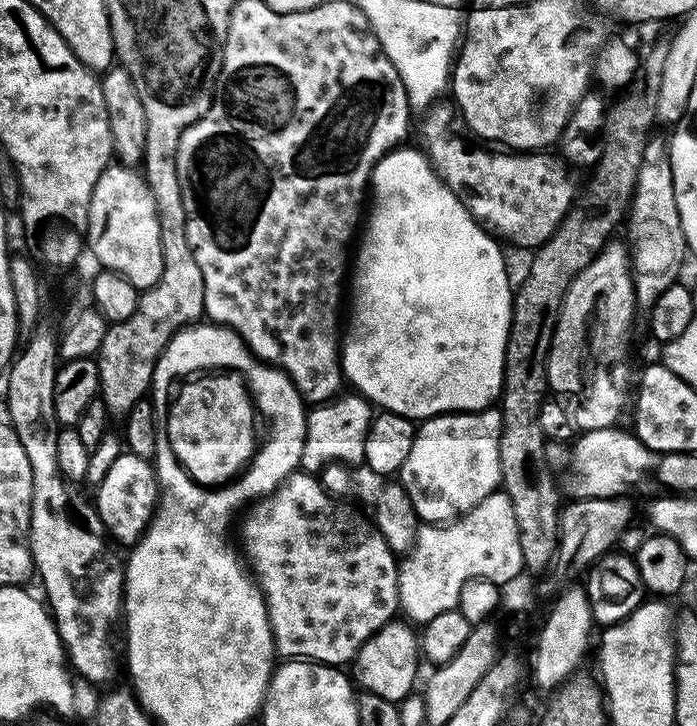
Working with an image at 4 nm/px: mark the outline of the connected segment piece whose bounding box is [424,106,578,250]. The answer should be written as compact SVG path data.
M436 106L427 113L428 121L424 124L424 136L428 139L428 148L426 147L426 155L432 165L436 170L437 176L440 180L448 187L448 189L455 194L455 196L464 203L464 208L469 212L469 214L474 217L477 224L483 226L493 237L499 238L501 241L509 240L512 244L517 244L520 248L528 248L527 250L535 250L540 247L540 245L547 242L548 239L552 237L555 230L561 222L564 220L564 216L567 215L572 209L574 201L577 199L578 191L576 192L576 184L572 181L572 176L568 171L570 171L569 165L565 163L559 155L553 154L553 156L548 156L552 154L545 154L543 151L537 150L535 152L514 152L511 150L492 150L496 152L487 152L484 148L468 148L466 141L460 137L460 132L456 129L457 121L454 119L454 112L451 107L440 108L441 106Z

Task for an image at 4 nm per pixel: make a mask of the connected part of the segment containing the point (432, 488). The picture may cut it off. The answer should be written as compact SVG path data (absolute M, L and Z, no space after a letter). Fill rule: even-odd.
M499 411L450 412L430 416L415 429L410 454L398 471L398 482L410 494L424 524L458 520L501 487Z

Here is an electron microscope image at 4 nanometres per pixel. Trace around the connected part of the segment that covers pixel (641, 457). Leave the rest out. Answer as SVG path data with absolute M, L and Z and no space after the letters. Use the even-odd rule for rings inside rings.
M613 426L610 428L603 428L602 430L594 430L593 432L585 432L583 434L577 435L575 437L574 443L570 448L570 469L572 468L572 473L568 476L568 492L572 500L590 500L598 496L607 496L609 498L620 498L625 495L624 492L627 488L632 488L635 484L640 484L644 480L644 476L648 476L656 468L656 460L658 460L657 453L654 453L648 449L645 444L643 444L638 437L636 437L631 431L623 432L620 426Z

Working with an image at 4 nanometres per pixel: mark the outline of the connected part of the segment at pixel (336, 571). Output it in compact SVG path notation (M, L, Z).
M297 470L283 480L274 491L262 500L257 500L243 513L244 525L240 528L240 536L244 539L242 552L246 557L247 567L251 575L260 586L260 592L264 595L264 603L268 605L268 621L272 627L272 643L277 653L281 652L281 657L295 658L297 660L314 660L317 664L330 664L333 666L344 666L344 663L355 661L360 653L360 647L369 640L382 626L393 623L400 607L400 595L398 594L398 578L400 570L398 567L397 553L386 546L386 538L376 528L371 519L368 520L356 508L351 508L348 504L343 504L343 499L337 498L333 493L324 489L323 484L315 475L303 470Z

